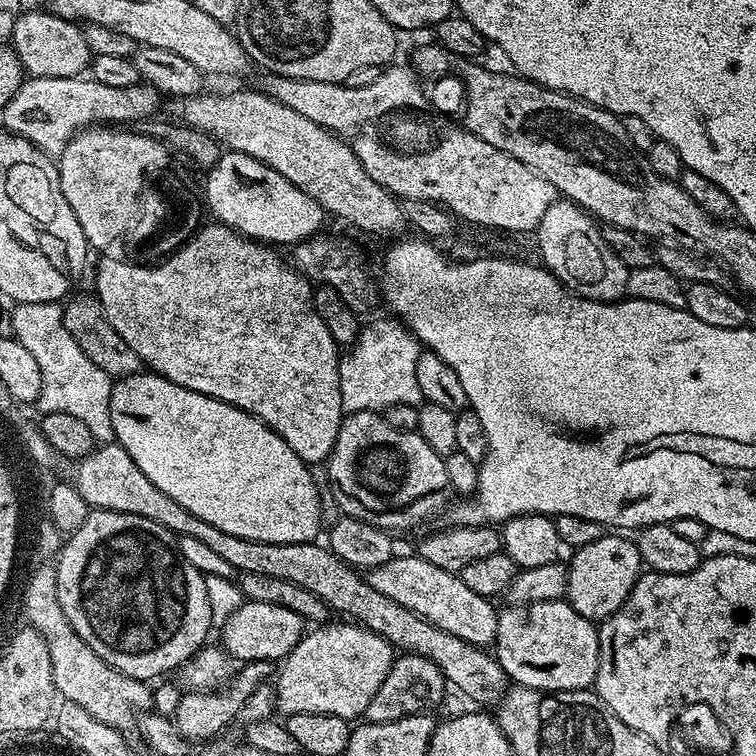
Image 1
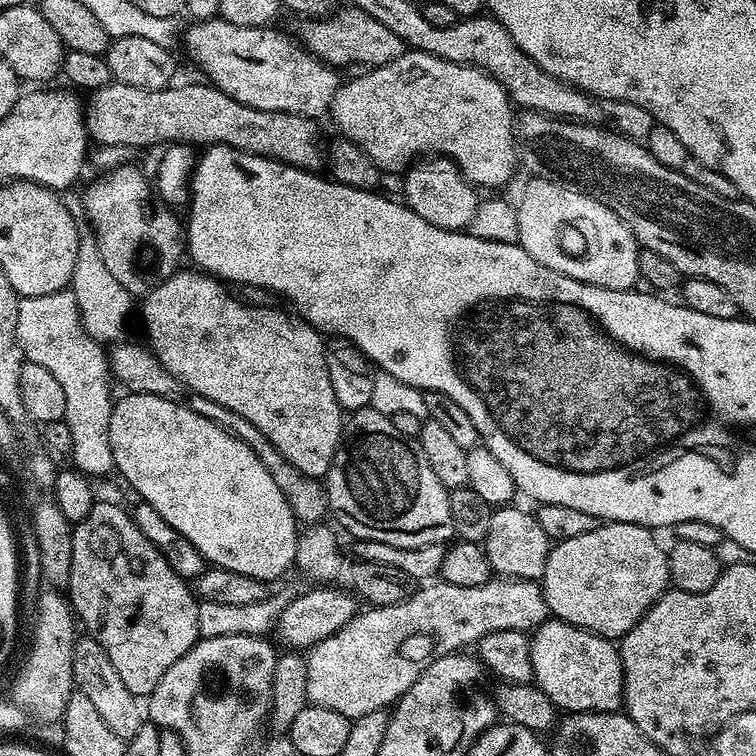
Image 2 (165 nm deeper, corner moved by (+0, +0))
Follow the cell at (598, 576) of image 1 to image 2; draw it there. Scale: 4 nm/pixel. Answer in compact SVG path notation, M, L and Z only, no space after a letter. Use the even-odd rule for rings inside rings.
M615 522L601 523L598 530L590 530L590 534L582 534L578 538L566 538L565 540L555 541L548 549L548 557L546 558L546 570L544 571L544 579L542 587L544 597L546 598L546 606L549 613L555 619L578 626L582 630L590 630L594 634L604 636L608 640L616 642L620 637L626 635L646 614L646 610L650 610L650 606L654 606L654 602L664 592L669 591L670 581L668 578L668 554L667 551L655 540L653 529L644 528L641 524L617 524Z

